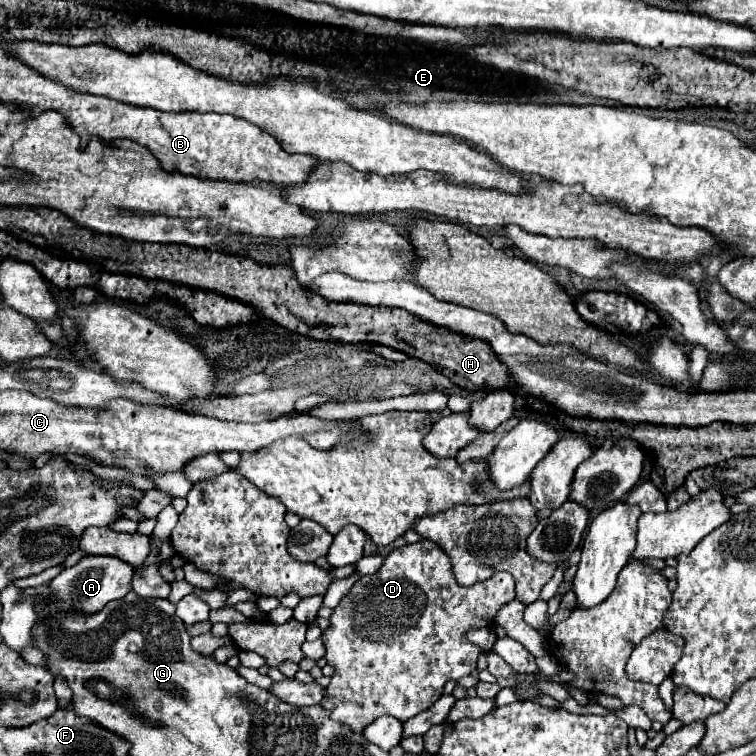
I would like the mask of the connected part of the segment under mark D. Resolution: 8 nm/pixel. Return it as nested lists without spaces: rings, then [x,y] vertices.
[[[424,539],[424,541],[418,541],[418,543],[412,543],[412,545],[402,545],[398,549],[394,549],[384,565],[380,567],[378,573],[372,573],[372,575],[364,575],[364,579],[360,583],[356,583],[350,593],[338,603],[336,609],[332,609],[332,615],[330,615],[330,625],[328,629],[322,631],[322,641],[324,641],[324,647],[326,647],[326,653],[324,653],[324,659],[328,665],[334,667],[334,675],[330,677],[330,685],[326,687],[326,697],[320,701],[320,705],[330,711],[330,717],[342,725],[346,725],[348,729],[354,729],[354,731],[362,731],[366,725],[370,725],[376,717],[380,715],[392,715],[396,717],[398,721],[408,721],[410,717],[426,711],[440,695],[442,695],[442,689],[444,685],[450,681],[450,679],[460,679],[464,675],[470,675],[474,669],[476,669],[476,659],[478,655],[482,653],[482,649],[474,643],[470,643],[466,639],[466,631],[470,627],[490,627],[492,625],[492,617],[494,613],[506,603],[506,601],[512,601],[514,599],[514,579],[510,573],[494,573],[490,579],[482,581],[482,583],[476,583],[472,587],[460,587],[448,567],[448,557],[446,553],[432,541]]]

